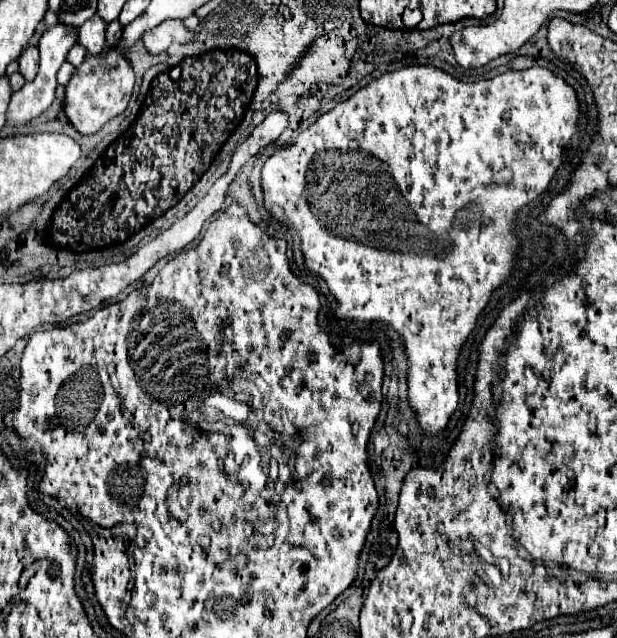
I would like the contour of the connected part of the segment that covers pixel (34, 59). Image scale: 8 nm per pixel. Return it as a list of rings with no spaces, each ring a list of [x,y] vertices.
[[[27,47],[19,57],[19,73],[25,77],[25,81],[31,81],[37,75],[39,69],[39,49]]]

